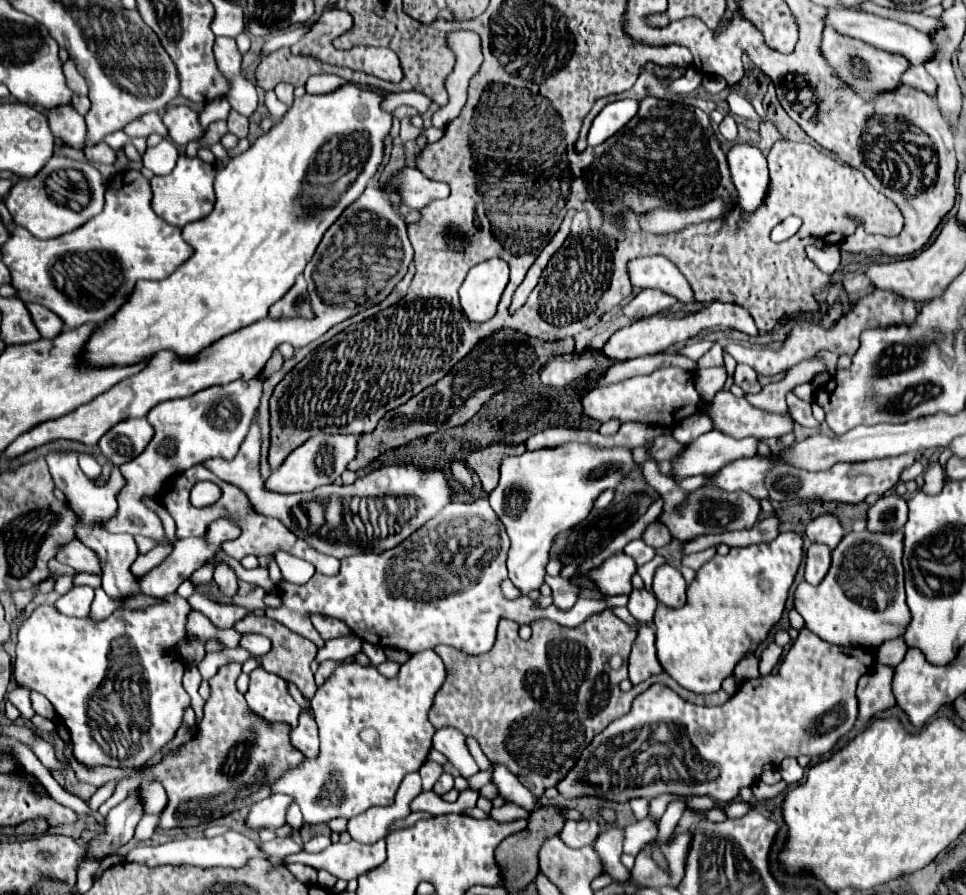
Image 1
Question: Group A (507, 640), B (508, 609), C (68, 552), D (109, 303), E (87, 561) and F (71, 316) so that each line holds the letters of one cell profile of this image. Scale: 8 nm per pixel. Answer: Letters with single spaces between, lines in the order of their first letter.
A
B
C E
D F

